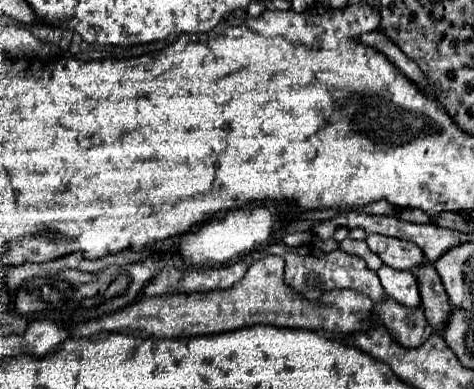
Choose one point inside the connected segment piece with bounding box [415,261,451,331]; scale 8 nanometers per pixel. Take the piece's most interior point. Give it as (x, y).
(434, 301)

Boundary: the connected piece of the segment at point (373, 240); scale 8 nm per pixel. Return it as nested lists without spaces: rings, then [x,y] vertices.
[[[369,235],[367,247],[381,257],[381,261],[399,271],[411,271],[423,263],[423,253],[411,241],[401,241],[385,235]]]

